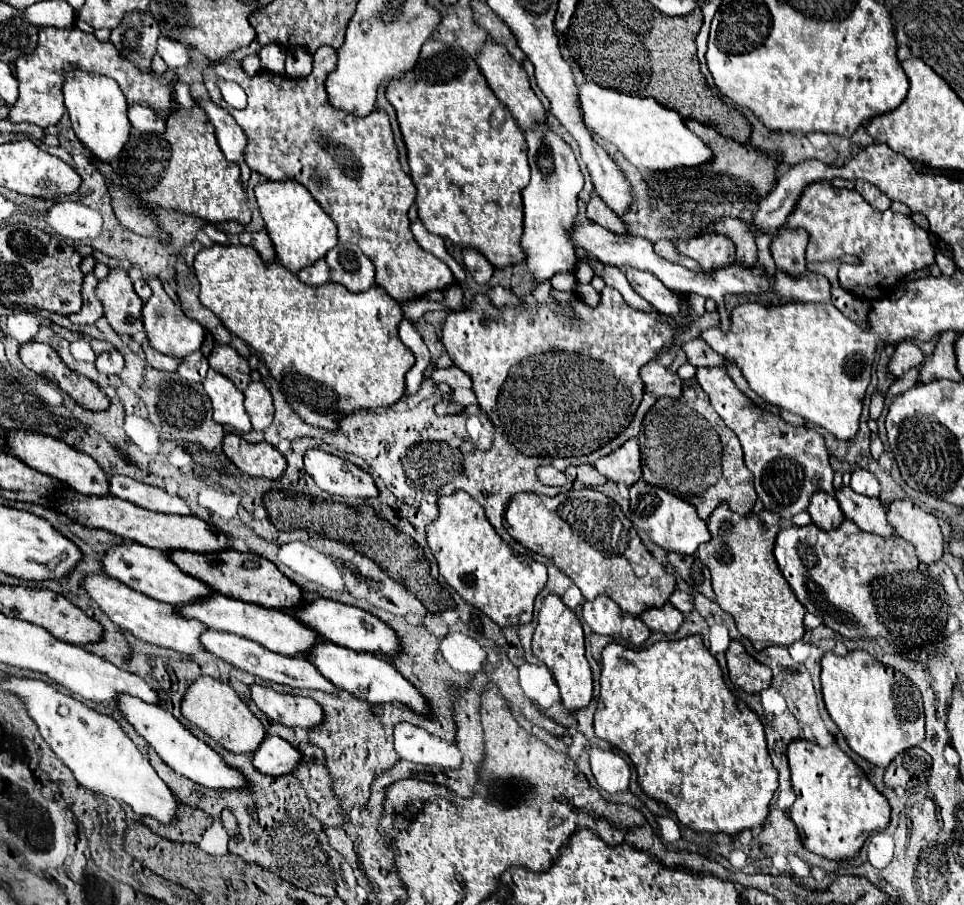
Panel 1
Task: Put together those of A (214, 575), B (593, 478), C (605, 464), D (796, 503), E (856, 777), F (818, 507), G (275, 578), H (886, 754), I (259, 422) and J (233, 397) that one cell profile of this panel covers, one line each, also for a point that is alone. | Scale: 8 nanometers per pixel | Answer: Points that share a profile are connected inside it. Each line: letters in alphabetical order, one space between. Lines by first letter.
A G
B
C
D
E
F
H
I
J

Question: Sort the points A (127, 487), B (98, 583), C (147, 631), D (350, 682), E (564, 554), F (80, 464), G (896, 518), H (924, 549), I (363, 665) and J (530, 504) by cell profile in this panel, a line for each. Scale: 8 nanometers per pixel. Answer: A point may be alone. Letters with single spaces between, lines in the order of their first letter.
A
B C
D I
E J
F
G H

